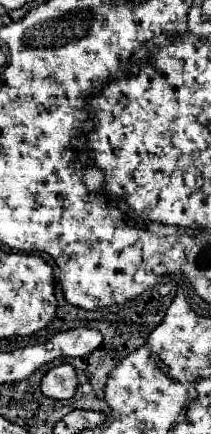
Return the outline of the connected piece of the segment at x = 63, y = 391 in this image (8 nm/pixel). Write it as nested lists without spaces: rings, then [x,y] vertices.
[[[59,365],[41,379],[41,393],[49,399],[71,399],[77,387],[77,375],[71,365]]]

